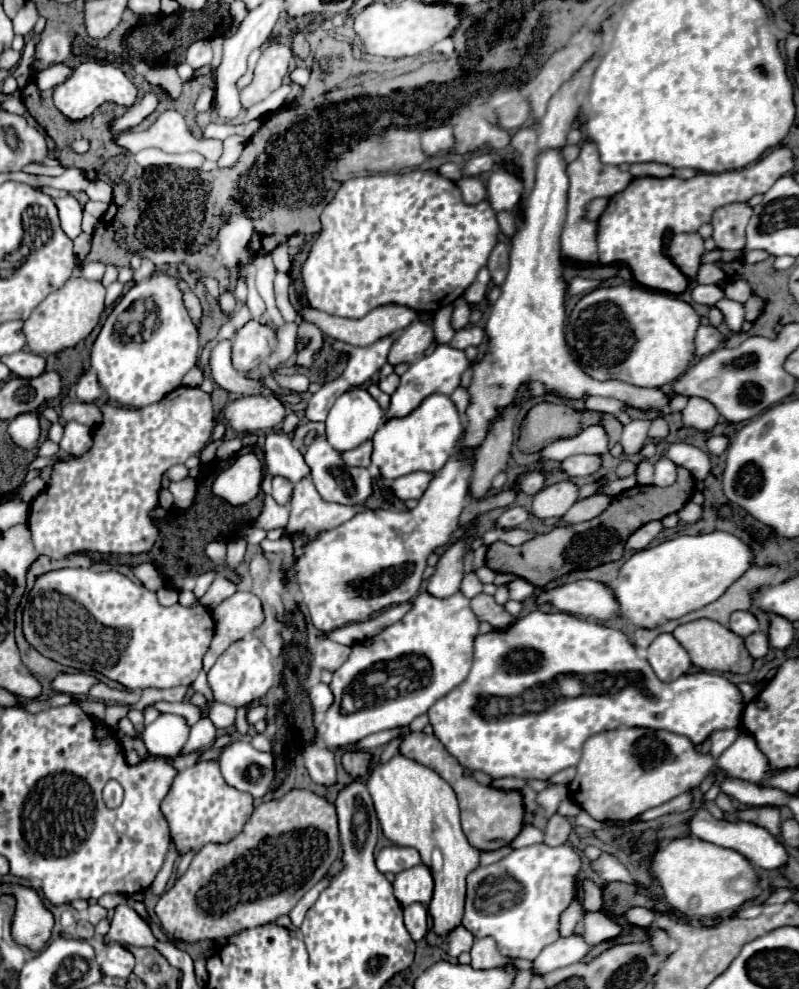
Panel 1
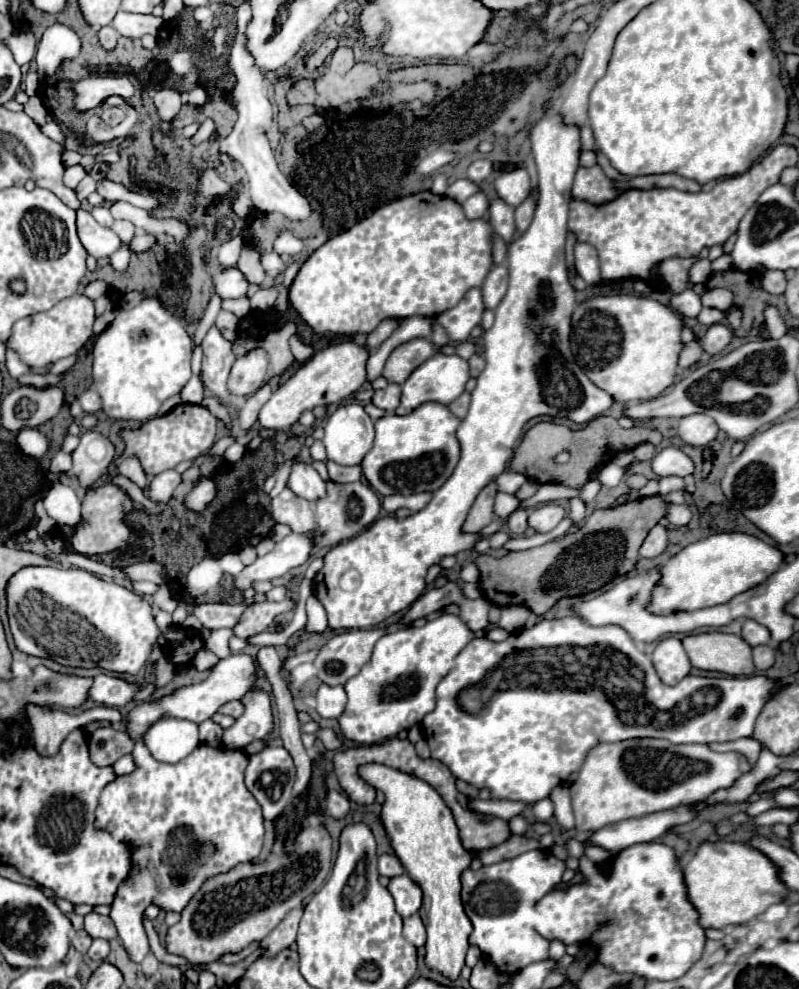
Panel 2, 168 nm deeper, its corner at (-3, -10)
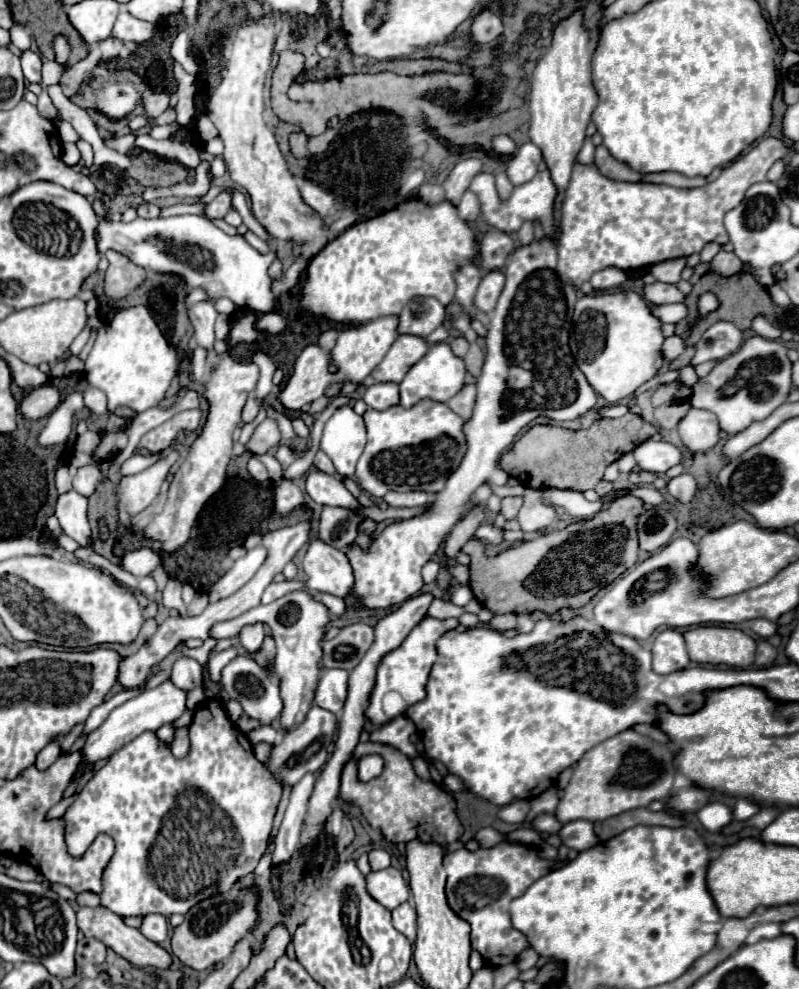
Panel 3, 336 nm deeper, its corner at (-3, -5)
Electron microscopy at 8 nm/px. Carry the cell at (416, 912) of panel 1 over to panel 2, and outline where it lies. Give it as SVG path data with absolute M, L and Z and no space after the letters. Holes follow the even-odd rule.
M411 915L411 917L403 919L403 937L409 943L413 943L417 949L421 949L425 945L425 925L419 915Z

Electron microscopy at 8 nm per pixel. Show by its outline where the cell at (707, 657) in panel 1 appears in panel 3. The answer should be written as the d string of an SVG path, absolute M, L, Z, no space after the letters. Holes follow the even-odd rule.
M699 626L685 632L687 652L697 664L727 664L749 668L755 660L755 640L735 628Z

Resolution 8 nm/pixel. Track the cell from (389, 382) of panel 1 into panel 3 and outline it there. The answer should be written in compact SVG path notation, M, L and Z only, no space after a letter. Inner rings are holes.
M393 382L373 384L365 390L363 400L373 410L387 410L387 408L399 404L399 384L393 384Z

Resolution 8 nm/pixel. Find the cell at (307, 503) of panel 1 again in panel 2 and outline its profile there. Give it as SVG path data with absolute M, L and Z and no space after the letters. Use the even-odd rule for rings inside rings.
M291 533L289 537L275 543L273 551L269 551L263 557L257 557L239 575L235 575L233 583L239 591L245 591L255 581L271 581L283 577L289 569L305 565L311 549L313 541L309 537L299 537L297 533Z

